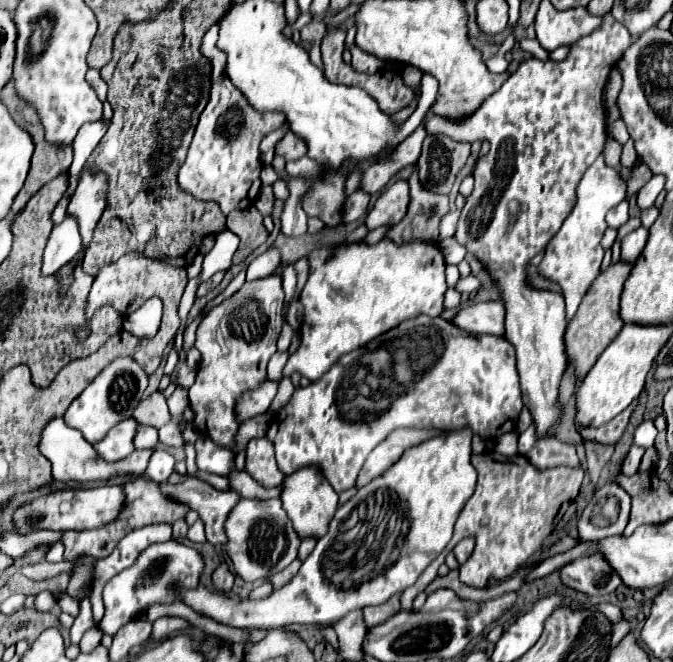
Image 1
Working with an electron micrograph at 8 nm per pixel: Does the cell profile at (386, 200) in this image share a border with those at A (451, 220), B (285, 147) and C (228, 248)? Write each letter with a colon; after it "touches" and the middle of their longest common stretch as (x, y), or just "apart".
A: apart
B: apart
C: apart

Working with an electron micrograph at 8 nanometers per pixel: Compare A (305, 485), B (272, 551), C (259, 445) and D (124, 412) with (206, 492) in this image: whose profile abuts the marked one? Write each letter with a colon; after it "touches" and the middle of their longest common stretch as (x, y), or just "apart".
A: apart
B: touches (226, 520)
C: apart
D: apart

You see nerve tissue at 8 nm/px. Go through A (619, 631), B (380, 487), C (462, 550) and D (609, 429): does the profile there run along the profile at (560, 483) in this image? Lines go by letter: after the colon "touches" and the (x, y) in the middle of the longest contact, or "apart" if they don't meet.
A: apart
B: touches (453, 525)
C: touches (472, 548)
D: apart

